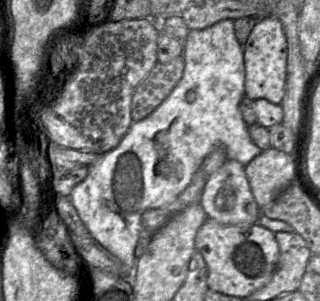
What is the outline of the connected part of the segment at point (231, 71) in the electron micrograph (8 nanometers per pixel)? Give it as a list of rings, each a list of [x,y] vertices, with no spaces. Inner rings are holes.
[[[225,19],[202,30],[190,30],[183,42],[182,56],[185,61],[183,76],[170,95],[149,116],[132,122],[119,145],[89,166],[88,175],[69,196],[93,239],[121,262],[124,275],[129,280],[137,260],[135,248],[141,232],[142,215],[146,210],[163,208],[174,202],[189,186],[193,175],[213,148],[224,147],[227,159],[236,160],[244,166],[262,151],[249,137],[248,126],[238,108],[244,96],[245,66],[243,45],[236,38],[234,20]],[[189,91],[195,93],[191,103],[186,101]]]

